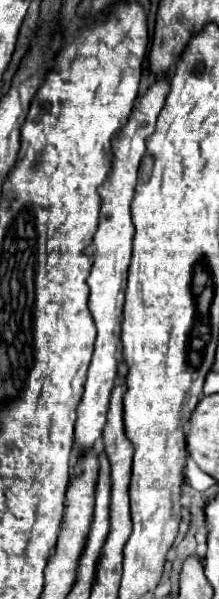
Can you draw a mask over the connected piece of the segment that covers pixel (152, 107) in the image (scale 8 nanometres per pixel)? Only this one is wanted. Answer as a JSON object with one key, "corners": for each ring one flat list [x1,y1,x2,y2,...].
{"corners":[[164,75,158,79,148,91,140,97,138,107,132,109,126,125,116,133,112,139,112,169,104,185,100,187,100,199,102,199,102,209,100,209,100,223,94,235,92,245,88,247,88,253,94,259,92,273,88,277,90,285,90,313,96,323,98,335,94,343,94,355,88,367,86,375,86,385,84,385,84,395,78,405,78,419,76,419,76,433,74,433,74,449,72,455,78,459,82,451,88,447,94,447,96,441,102,435,102,427,106,423,106,411,110,403,110,393,118,377,118,357,120,357,120,315,124,307,124,291,126,291,126,273,130,265,130,255,132,255,132,219,130,219,130,203,134,199,134,187,136,187,136,173,140,159,146,151,146,137,152,135,156,117,162,111,166,97,170,91,170,77]]}

